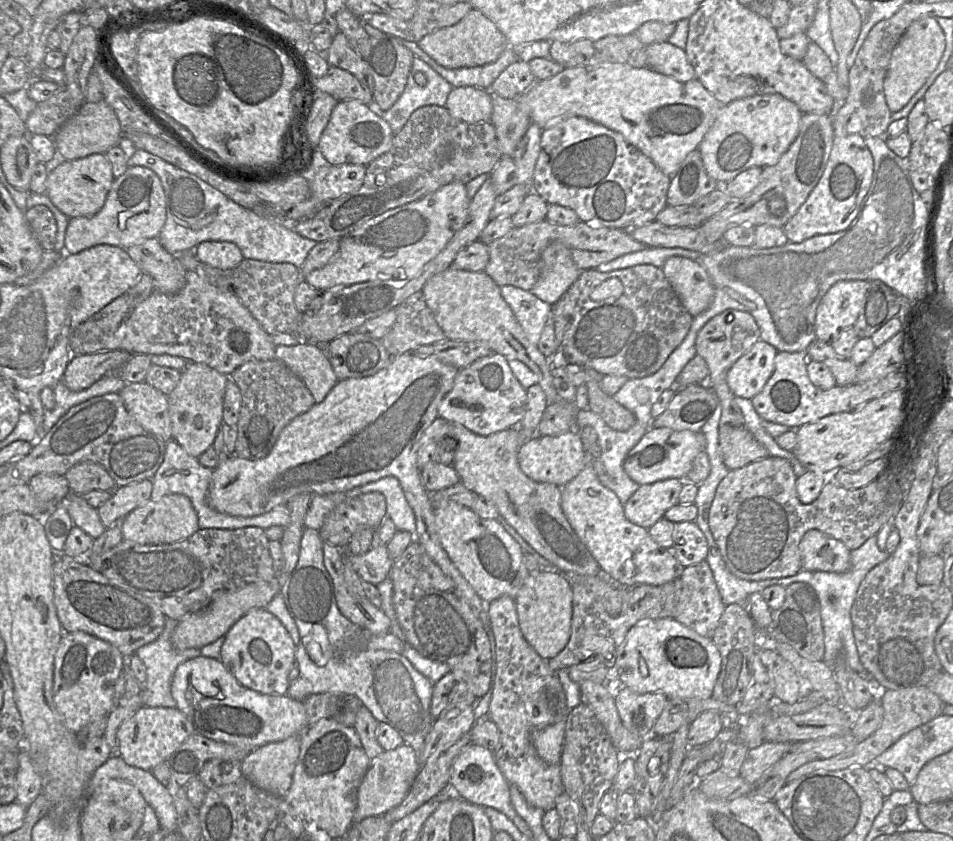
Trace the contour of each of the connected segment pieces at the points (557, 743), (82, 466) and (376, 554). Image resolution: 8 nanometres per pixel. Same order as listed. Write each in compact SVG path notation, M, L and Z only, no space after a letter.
M565 721L536 729L531 734L531 741L538 756L547 764L559 764L565 739Z
M83 461L72 466L65 474L70 492L79 495L94 490L114 491L117 487L113 478L98 463Z
M374 544L363 555L350 555L350 560L355 572L361 579L378 585L389 577L393 560L390 558L386 544Z

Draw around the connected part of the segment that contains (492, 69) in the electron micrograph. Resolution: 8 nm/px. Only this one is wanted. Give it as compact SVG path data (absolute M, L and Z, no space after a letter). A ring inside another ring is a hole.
M398 37L396 38L396 41L411 50L415 57L426 62L442 76L452 88L474 86L481 89L489 89L500 73L506 69L506 67L518 60L518 56L513 51L513 48L508 47L493 63L477 67L448 69L434 61L415 42Z

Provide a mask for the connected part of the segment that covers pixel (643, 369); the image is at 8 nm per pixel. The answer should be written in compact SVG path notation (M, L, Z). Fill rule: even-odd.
M640 264L601 273L581 270L578 278L561 296L568 308L568 329L560 350L552 356L553 365L576 364L601 376L643 378L655 373L689 332L693 316L685 309L664 276L662 269ZM617 278L623 285L619 298L593 301L591 292L602 282Z

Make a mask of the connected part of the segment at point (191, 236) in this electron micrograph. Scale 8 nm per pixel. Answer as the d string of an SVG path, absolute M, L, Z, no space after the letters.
M122 136L118 146L129 159L129 166L144 166L154 171L160 178L166 197L166 222L158 236L160 244L171 254L182 251L194 251L204 241L229 241L235 243L245 259L269 263L289 263L298 269L304 263L310 250L317 242L296 233L288 222L269 216L260 216L232 201L222 192L212 187L199 177L168 163L162 158L143 149L137 149L132 141Z

